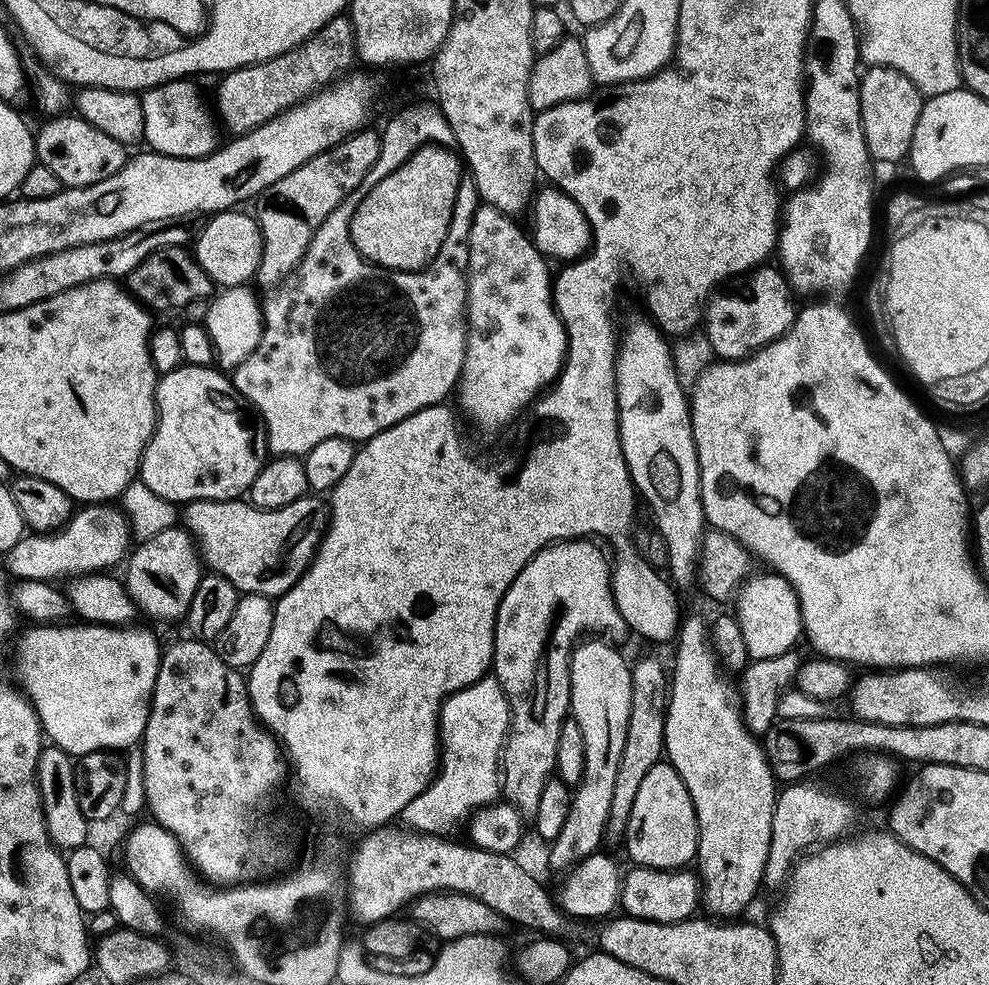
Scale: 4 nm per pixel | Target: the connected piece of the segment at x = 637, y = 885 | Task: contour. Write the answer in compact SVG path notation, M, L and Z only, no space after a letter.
M632 866L623 873L620 881L619 907L627 915L639 920L649 920L659 924L673 924L691 920L697 915L696 907L702 904L702 885L695 871L687 867L669 870L667 868L641 868Z

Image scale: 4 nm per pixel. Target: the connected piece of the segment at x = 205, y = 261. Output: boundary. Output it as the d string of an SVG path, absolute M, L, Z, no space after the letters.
M235 208L213 213L207 219L209 221L201 230L196 244L194 240L192 246L192 253L197 262L206 270L213 283L222 288L247 285L255 277L261 264L264 249L261 228L251 213L240 211L244 210Z

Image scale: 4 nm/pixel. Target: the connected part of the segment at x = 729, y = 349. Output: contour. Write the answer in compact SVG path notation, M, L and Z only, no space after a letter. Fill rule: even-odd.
M761 266L745 272L743 276L735 277L723 285L709 299L702 317L702 332L707 336L710 346L714 346L717 357L721 361L744 360L752 356L758 349L765 348L770 342L774 342L796 321L798 304L795 304L794 293L789 285L788 279L784 277L779 267Z

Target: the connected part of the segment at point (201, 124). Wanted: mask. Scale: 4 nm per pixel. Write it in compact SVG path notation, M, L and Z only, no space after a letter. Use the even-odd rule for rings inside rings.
M185 78L171 80L141 93L143 110L143 139L153 151L170 157L196 158L208 156L218 146L216 122L200 94L195 81ZM216 127L216 128L215 128Z

